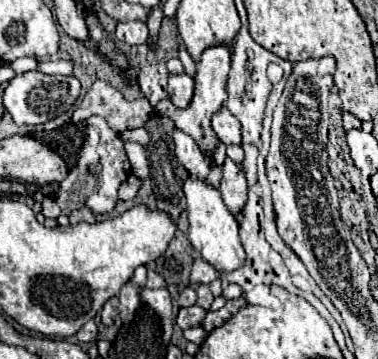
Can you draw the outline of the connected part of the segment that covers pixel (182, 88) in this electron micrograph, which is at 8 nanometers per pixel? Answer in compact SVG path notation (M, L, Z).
M176 74L168 80L168 96L176 108L186 108L192 100L192 78L188 74Z

